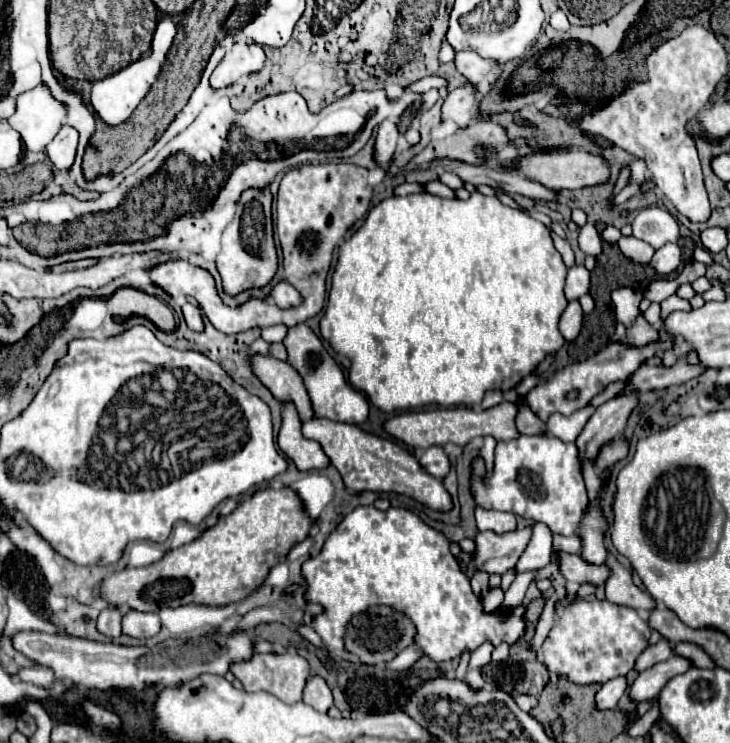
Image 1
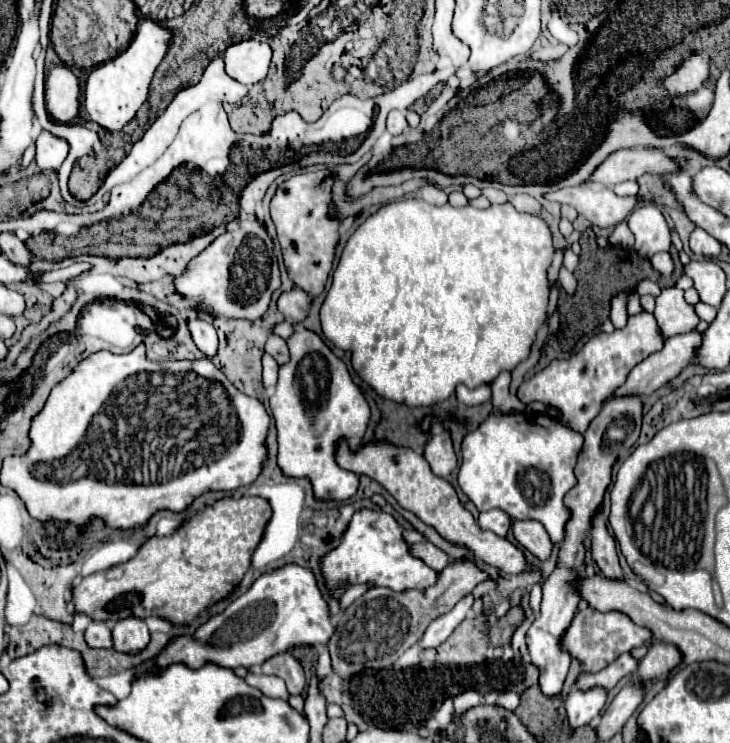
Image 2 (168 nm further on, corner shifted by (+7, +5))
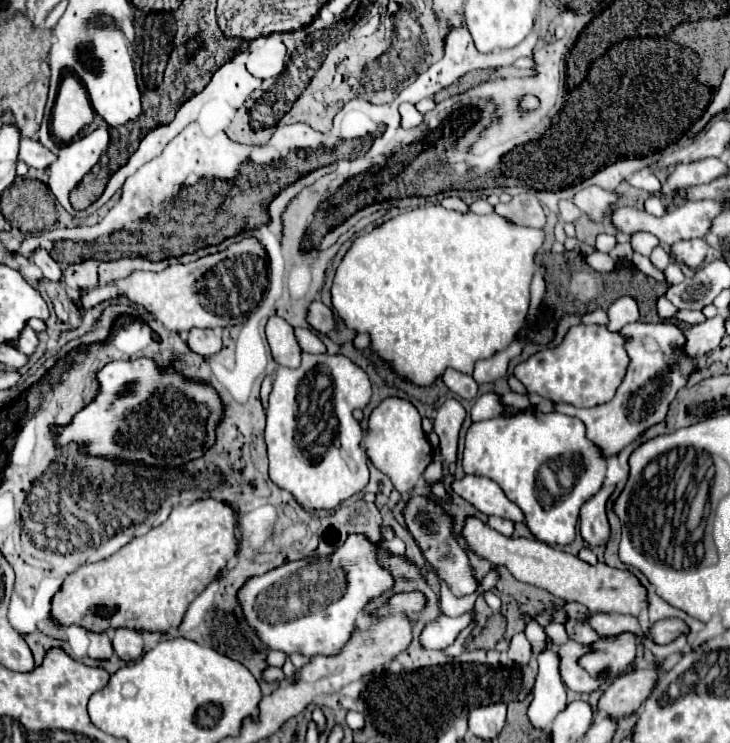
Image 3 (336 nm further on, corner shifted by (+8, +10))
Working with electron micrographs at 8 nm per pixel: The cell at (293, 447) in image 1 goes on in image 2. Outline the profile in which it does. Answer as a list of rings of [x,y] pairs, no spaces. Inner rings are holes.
[[[297,327],[287,339],[287,347],[291,359],[281,365],[277,391],[271,397],[279,443],[277,463],[289,477],[309,477],[317,499],[349,499],[357,491],[359,475],[335,463],[335,445],[341,437],[347,437],[351,449],[361,445],[369,421],[365,395],[353,383],[347,365],[331,353],[317,333]]]

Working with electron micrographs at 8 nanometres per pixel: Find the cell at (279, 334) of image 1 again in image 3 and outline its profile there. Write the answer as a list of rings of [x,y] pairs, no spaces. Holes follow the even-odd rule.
[[[296,328],[296,336],[298,336],[298,342],[302,344],[304,352],[310,352],[310,354],[322,354],[326,348],[322,344],[322,340],[308,328]]]

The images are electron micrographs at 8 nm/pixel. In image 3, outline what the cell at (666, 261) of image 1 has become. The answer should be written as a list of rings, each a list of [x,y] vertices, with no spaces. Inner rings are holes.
[[[654,248],[652,250],[652,254],[650,254],[650,262],[658,268],[658,270],[664,270],[668,264],[670,264],[670,256],[666,254],[666,250],[664,248]]]

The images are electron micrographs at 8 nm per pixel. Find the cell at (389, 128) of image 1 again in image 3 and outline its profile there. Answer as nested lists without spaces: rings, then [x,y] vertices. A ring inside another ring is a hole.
[[[402,104],[400,106],[400,116],[402,116],[402,126],[404,128],[416,128],[424,122],[424,114],[418,112],[414,104]]]

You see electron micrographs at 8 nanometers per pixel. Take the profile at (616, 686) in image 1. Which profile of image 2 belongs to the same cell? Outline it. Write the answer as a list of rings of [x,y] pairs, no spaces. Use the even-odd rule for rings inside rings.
[[[589,687],[589,689],[573,689],[565,697],[565,709],[571,727],[581,727],[585,723],[591,723],[607,701],[607,689],[603,687]]]

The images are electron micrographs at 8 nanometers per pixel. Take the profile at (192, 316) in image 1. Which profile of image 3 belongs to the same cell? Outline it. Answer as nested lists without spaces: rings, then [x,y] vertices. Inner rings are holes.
[[[192,328],[186,336],[186,344],[192,352],[200,354],[200,356],[212,356],[216,352],[220,352],[222,348],[222,340],[220,334],[216,330],[202,330],[202,328]]]

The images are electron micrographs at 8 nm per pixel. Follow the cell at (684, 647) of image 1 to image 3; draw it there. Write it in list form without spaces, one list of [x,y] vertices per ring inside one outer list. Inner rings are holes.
[[[636,668],[634,672],[616,678],[598,700],[598,712],[610,716],[612,720],[636,714],[654,688],[656,672],[658,670]]]

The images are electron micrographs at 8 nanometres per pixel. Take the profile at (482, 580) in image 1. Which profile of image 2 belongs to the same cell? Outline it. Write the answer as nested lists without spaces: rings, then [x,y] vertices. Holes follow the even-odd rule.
[[[472,594],[464,596],[449,613],[437,617],[427,629],[425,633],[421,635],[417,647],[419,649],[431,649],[431,647],[439,647],[451,633],[453,629],[469,615],[471,611],[471,605],[473,605],[475,599]]]

